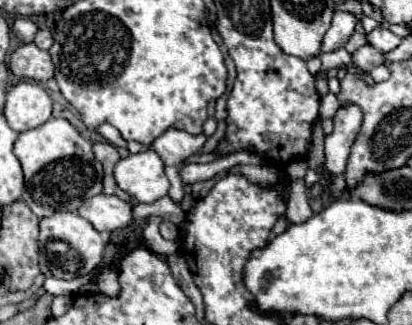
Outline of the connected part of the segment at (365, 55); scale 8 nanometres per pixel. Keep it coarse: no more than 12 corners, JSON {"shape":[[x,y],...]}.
{"shape":[[372,45],[360,47],[352,63],[368,73],[384,65],[384,53]]}

